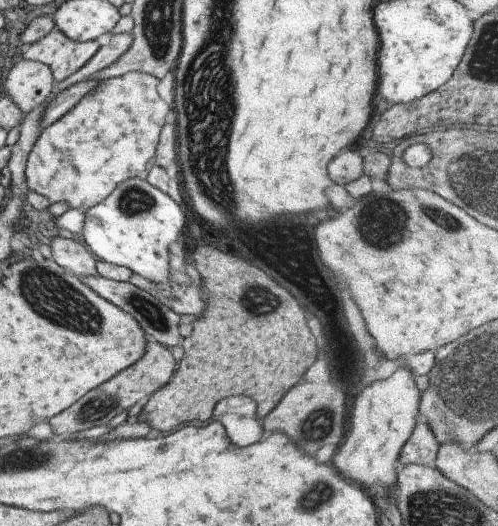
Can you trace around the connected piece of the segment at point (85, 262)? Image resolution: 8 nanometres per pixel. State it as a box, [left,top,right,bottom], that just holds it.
[50,236,99,277]

